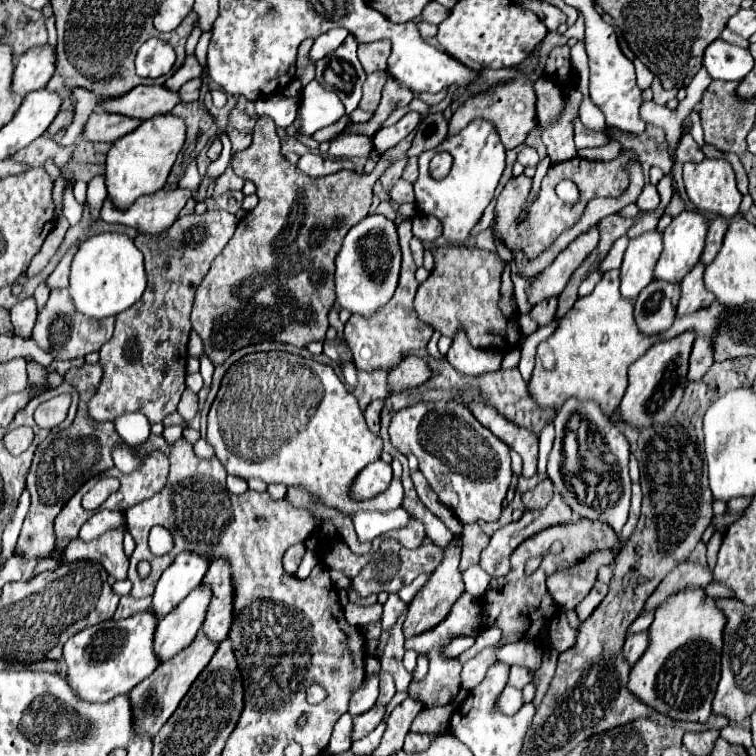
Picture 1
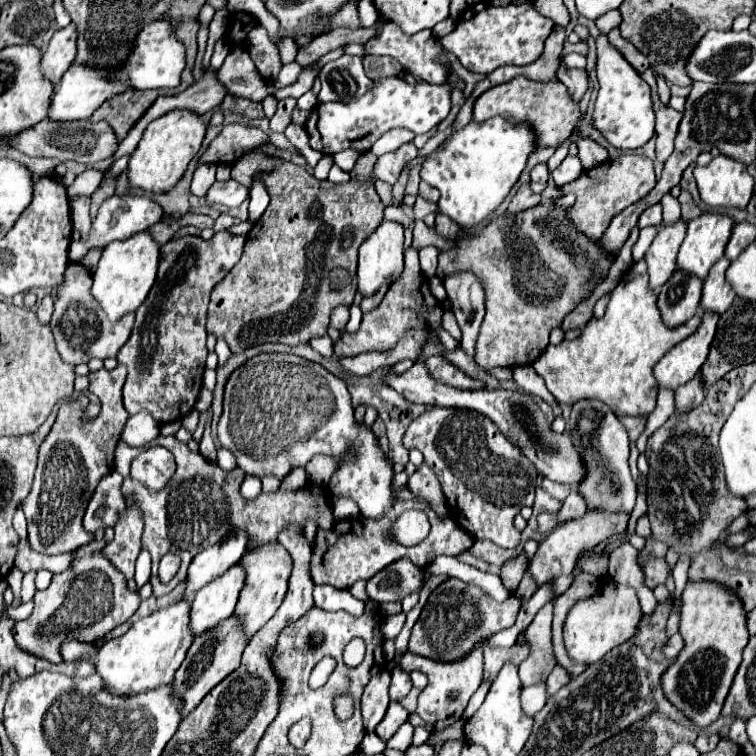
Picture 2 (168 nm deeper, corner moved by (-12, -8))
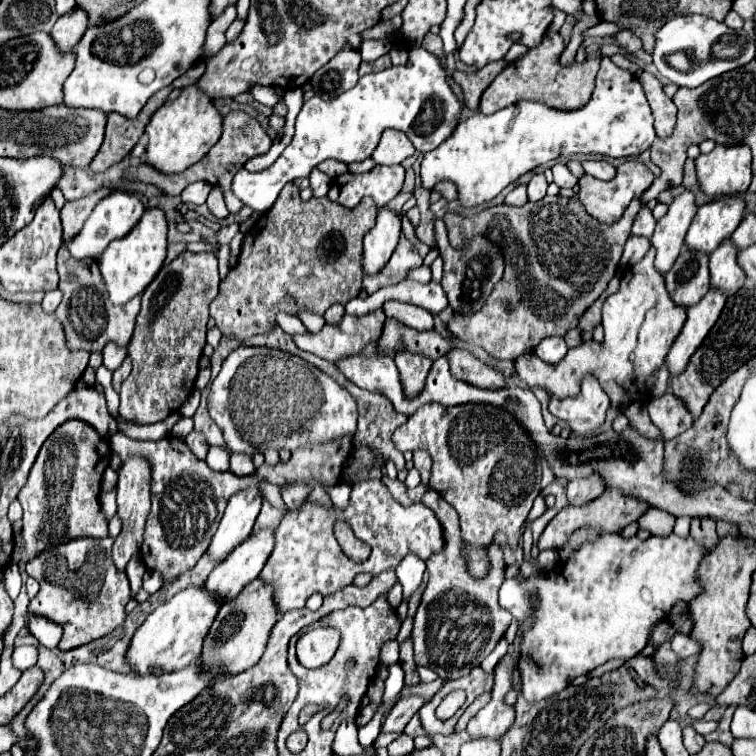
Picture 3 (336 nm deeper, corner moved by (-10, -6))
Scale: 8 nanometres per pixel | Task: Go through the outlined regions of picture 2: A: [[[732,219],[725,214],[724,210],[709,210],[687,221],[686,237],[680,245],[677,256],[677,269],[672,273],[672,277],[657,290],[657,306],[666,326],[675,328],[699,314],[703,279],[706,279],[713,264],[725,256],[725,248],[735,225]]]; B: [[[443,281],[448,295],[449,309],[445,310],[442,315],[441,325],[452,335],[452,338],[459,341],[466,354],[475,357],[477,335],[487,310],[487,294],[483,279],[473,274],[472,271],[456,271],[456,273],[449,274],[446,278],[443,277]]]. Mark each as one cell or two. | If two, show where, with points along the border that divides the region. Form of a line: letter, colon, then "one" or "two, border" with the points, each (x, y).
A: two, border (677, 269), (684, 269), (702, 279)
B: two, border (450, 308), (460, 330), (458, 340)

